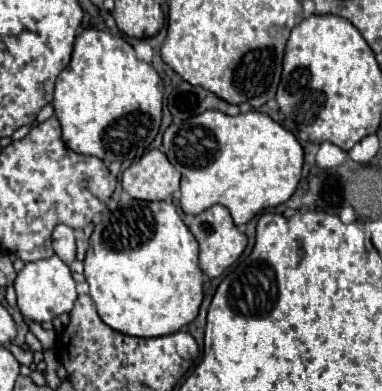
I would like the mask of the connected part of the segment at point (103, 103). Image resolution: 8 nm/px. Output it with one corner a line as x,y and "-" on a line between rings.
89,28
75,38
71,62
57,78
51,104
55,108
55,118
61,124
65,144
77,154
97,156
105,164
111,164
115,160
123,162
129,158
131,162
137,162
143,156
161,126
161,100
163,84
153,66
137,60
133,46
121,36
111,36
109,32

